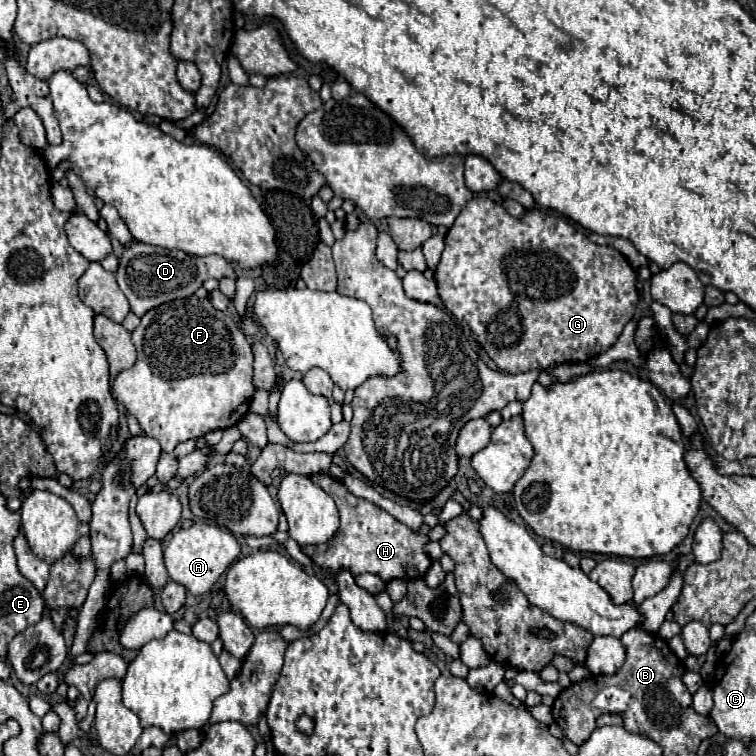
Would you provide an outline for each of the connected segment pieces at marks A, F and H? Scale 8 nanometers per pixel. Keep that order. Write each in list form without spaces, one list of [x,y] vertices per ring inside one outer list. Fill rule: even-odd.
[[[195,522],[189,529],[179,529],[171,543],[163,549],[169,579],[183,585],[193,595],[207,593],[215,581],[227,571],[227,567],[239,557],[241,547],[233,533],[217,525]]]
[[[191,295],[191,297],[185,297],[185,299],[175,299],[175,301],[169,301],[169,303],[163,303],[155,309],[147,311],[141,317],[139,327],[131,333],[131,337],[133,337],[133,345],[137,349],[137,361],[131,369],[125,369],[115,377],[111,391],[113,391],[113,397],[127,409],[127,413],[131,413],[139,421],[145,435],[159,441],[163,451],[171,453],[179,443],[183,443],[187,439],[197,439],[197,437],[203,437],[205,433],[209,433],[213,429],[227,429],[231,425],[237,425],[243,419],[243,415],[249,411],[249,401],[255,393],[255,389],[253,389],[253,351],[251,351],[251,345],[245,339],[241,327],[235,325],[235,321],[227,313],[215,309],[209,299],[199,299],[197,295]]]
[[[315,473],[311,481],[333,497],[333,501],[339,507],[339,515],[341,515],[341,527],[333,539],[317,547],[315,545],[303,547],[303,551],[317,565],[331,569],[335,573],[337,571],[349,571],[351,575],[375,573],[385,583],[393,579],[413,581],[413,579],[425,577],[427,569],[431,567],[431,559],[425,553],[425,545],[429,541],[427,533],[431,527],[423,523],[417,531],[409,529],[407,525],[399,523],[395,517],[391,517],[387,511],[379,509],[377,505],[355,497],[339,479],[333,479],[329,473]]]

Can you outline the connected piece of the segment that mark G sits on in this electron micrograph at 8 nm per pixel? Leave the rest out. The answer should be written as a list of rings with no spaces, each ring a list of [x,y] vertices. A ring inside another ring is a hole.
[[[475,195],[449,227],[435,279],[443,307],[471,327],[475,341],[507,373],[543,369],[551,363],[583,363],[601,355],[615,345],[639,301],[635,269],[617,249],[591,243],[581,229],[559,215],[531,209],[523,219],[515,219],[481,195]]]

